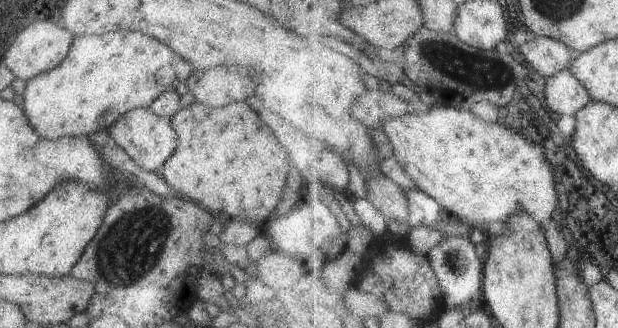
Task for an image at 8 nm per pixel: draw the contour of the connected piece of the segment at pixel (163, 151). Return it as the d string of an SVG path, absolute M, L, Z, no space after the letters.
M150 108L131 109L130 111L124 113L124 115L121 115L110 126L110 136L130 157L132 157L132 159L138 165L140 165L140 167L153 172L162 170L166 160L178 147L178 136L176 130L171 125L171 119L168 117L160 117L159 115L156 115Z

